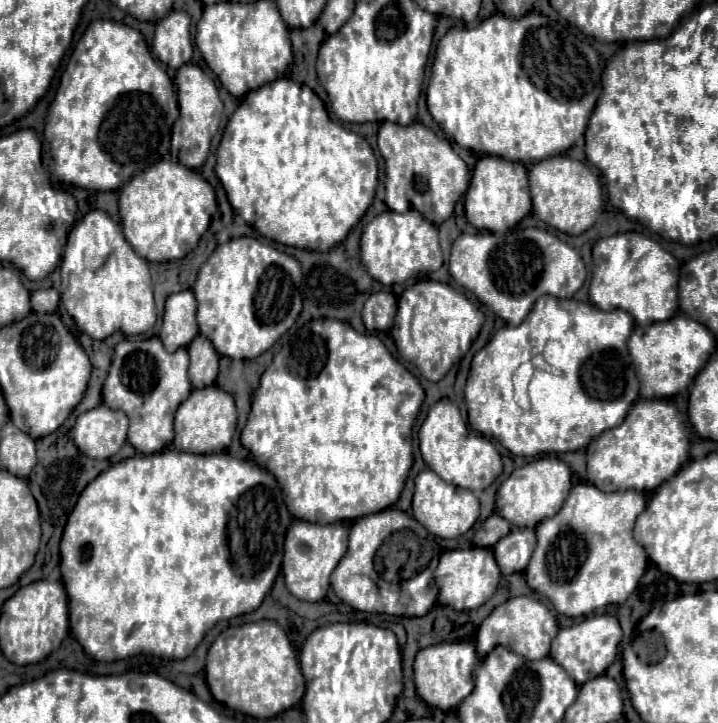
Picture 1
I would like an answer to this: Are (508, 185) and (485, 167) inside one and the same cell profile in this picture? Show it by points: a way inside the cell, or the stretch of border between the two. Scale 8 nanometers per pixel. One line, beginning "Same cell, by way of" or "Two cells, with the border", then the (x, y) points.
Same cell, by way of (491, 177)

